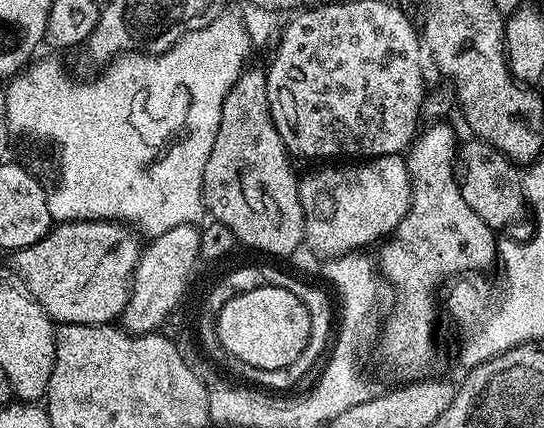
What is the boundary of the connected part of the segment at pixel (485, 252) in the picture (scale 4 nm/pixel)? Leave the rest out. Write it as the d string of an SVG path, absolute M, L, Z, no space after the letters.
M432 122L428 129L421 131L419 135L412 140L410 147L406 152L406 159L408 162L408 177L412 183L412 201L408 207L408 213L402 218L402 222L398 222L398 226L392 232L392 235L387 237L379 245L380 256L378 255L378 271L390 287L396 291L396 305L392 308L392 313L384 320L384 329L380 332L380 352L384 355L384 364L392 372L397 372L402 378L420 378L425 375L424 367L431 362L436 356L436 340L432 337L432 331L436 328L436 291L440 288L440 283L443 282L447 276L451 278L460 278L465 274L472 274L468 272L484 272L488 267L495 265L498 260L498 236L497 233L490 226L486 226L486 222L482 222L482 218L478 218L478 214L474 214L474 210L470 210L470 206L466 206L466 198L462 198L462 190L460 189L460 181L456 170L456 149L458 147L458 139L452 133L452 128L448 124L436 124L440 122Z

